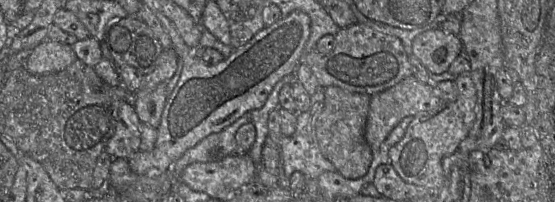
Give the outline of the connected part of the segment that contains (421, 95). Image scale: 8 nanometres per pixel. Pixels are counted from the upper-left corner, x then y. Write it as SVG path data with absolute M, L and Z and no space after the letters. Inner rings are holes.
M413 76L383 92L372 95L365 127L365 139L372 153L379 151L381 144L403 118L420 113L438 112L444 105L436 95L436 88L432 83L422 83Z

